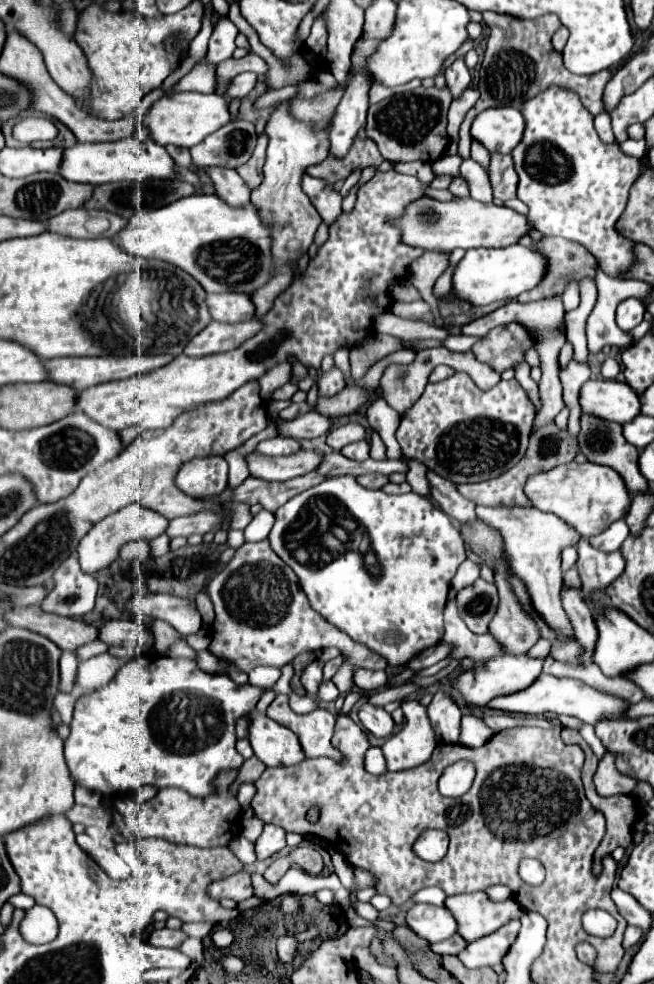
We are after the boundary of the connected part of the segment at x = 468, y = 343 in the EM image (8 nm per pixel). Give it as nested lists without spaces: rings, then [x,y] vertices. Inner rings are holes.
[[[449,335],[443,341],[443,347],[451,349],[451,351],[467,351],[473,347],[473,343],[477,341],[477,337],[467,337],[467,335]]]

